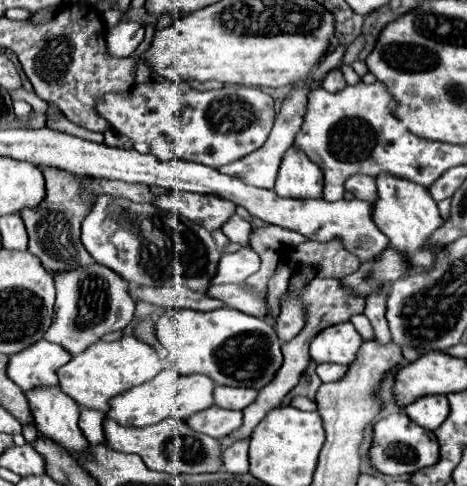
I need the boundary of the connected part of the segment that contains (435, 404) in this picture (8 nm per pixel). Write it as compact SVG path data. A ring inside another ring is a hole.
M423 396L405 408L405 414L425 430L437 430L441 422L449 416L449 402L447 396Z

